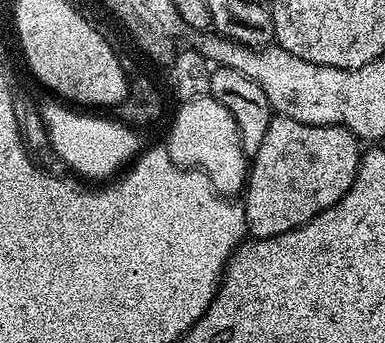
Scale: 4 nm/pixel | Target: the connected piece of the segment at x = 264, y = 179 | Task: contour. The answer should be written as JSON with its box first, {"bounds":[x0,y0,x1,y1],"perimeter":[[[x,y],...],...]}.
{"bounds":[242,114,361,238],"perimeter":[[[276,114],[262,136],[262,144],[251,159],[246,189],[242,194],[244,224],[252,238],[269,238],[290,232],[333,206],[354,184],[360,166],[361,143],[345,126],[315,126]]]}

